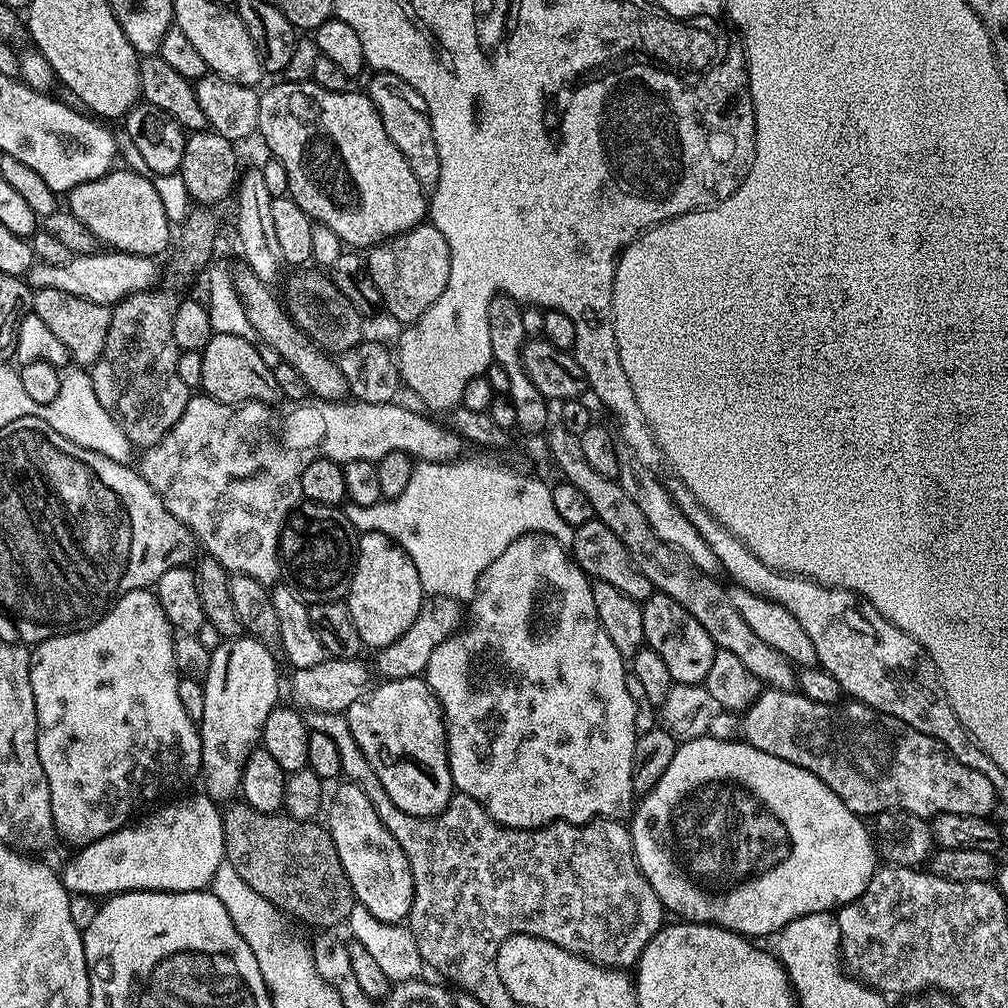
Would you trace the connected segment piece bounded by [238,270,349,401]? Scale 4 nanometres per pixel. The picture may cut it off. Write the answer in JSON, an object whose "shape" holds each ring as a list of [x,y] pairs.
{"shape":[[[244,270],[238,276],[238,291],[241,302],[244,303],[246,318],[252,327],[253,333],[261,336],[274,351],[280,355],[279,359],[298,370],[298,374],[306,380],[311,395],[321,400],[343,401],[349,395],[348,383],[340,373],[340,365],[333,360],[325,349],[316,341],[311,340],[297,324],[292,322],[291,315],[285,305],[276,301],[273,289],[263,284],[254,273]]]}

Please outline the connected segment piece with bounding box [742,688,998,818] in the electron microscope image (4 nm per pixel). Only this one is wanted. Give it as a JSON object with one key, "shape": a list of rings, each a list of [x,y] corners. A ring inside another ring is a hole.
{"shape":[[[768,688],[761,691],[760,696],[748,708],[744,709],[742,719],[744,719],[743,739],[747,744],[754,746],[758,750],[766,750],[766,754],[774,754],[786,762],[794,762],[794,766],[802,766],[802,770],[808,770],[810,774],[817,776],[834,794],[838,794],[838,798],[842,798],[842,802],[846,802],[848,809],[861,818],[874,818],[880,812],[891,812],[893,810],[909,812],[915,816],[925,818],[937,816],[940,812],[988,818],[992,816],[992,807],[997,807],[998,797],[996,791],[992,789],[992,783],[981,772],[970,770],[970,766],[958,762],[958,758],[952,755],[950,749],[942,741],[935,740],[930,734],[922,734],[906,722],[902,722],[896,715],[891,716],[866,706],[861,700],[844,698],[835,704],[827,704],[826,702],[814,702],[810,698],[801,696],[799,691],[796,690],[783,692],[781,688]]]}

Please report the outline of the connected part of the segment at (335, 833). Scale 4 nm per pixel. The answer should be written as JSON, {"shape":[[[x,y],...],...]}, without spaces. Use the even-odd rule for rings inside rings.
{"shape":[[[340,782],[336,786],[336,793],[333,796],[331,793],[326,804],[326,827],[338,850],[338,858],[342,858],[346,878],[350,878],[356,903],[366,906],[374,918],[384,923],[407,921],[414,898],[413,861],[408,860],[409,853],[400,845],[398,838],[386,830],[382,818],[378,818],[378,810],[370,806],[370,798],[366,798],[358,785]]]}

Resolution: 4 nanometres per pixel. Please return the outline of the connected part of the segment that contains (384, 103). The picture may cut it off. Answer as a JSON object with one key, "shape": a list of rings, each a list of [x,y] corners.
{"shape":[[[376,72],[373,80],[366,87],[366,95],[374,102],[378,114],[382,120],[382,126],[386,128],[386,134],[390,136],[390,142],[402,150],[402,154],[410,162],[410,170],[414,170],[414,178],[418,178],[425,190],[435,188],[440,181],[440,163],[438,162],[438,146],[434,138],[432,120],[426,111],[426,102],[414,86],[402,82],[389,72]]]}

